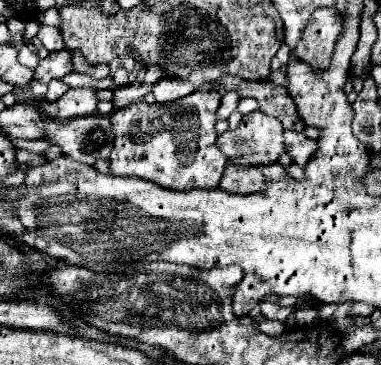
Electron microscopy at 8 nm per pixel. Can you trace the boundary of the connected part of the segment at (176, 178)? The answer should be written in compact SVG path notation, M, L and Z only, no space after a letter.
M208 85L172 103L130 103L112 113L116 135L110 155L110 173L118 177L140 177L166 189L214 189L226 165L224 153L216 145L216 109L220 93Z

